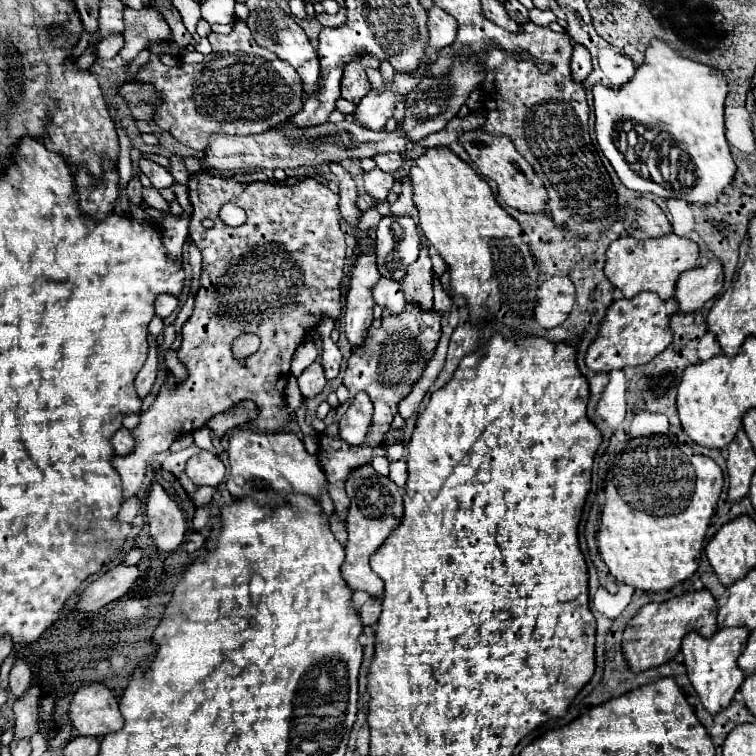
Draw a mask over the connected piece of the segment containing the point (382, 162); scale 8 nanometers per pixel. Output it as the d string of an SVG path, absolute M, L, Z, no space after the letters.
M400 153L376 155L376 157L374 157L374 161L376 161L376 165L378 165L384 173L388 173L388 175L396 175L396 173L400 171L402 163L404 163L404 159L402 159L402 155L400 155Z

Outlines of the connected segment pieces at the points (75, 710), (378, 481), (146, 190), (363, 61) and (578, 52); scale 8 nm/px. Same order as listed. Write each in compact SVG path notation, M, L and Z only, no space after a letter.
M92 683L76 691L68 709L68 717L72 727L82 737L102 739L104 735L124 727L116 697L100 683Z
M368 463L352 471L346 481L346 493L350 497L350 509L346 517L348 543L346 559L342 563L342 577L352 591L366 591L370 597L382 597L384 583L380 583L380 577L368 567L368 557L378 551L388 535L398 527L402 519L402 493L384 475L376 475Z
M142 187L142 199L144 199L144 203L148 203L148 205L152 205L152 207L164 211L164 213L168 213L170 205L162 199L162 195L158 193L158 189L154 189L154 187Z
M360 57L356 61L350 61L344 69L344 79L342 79L342 97L346 101L358 103L368 91L370 91L370 83L368 83L368 75L366 69L378 69L380 61L372 59L372 57Z
M574 45L574 57L572 57L572 77L576 81L584 81L588 73L592 71L590 65L590 53L582 45Z

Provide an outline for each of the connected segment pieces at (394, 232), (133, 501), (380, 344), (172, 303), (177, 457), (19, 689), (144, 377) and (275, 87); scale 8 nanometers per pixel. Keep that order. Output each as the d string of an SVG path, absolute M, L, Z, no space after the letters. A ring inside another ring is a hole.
M388 215L376 227L378 271L394 281L402 281L408 265L418 259L420 235L412 219Z
M134 495L134 497L130 497L128 501L122 503L120 513L118 513L118 519L120 519L120 521L128 521L128 523L132 523L134 517L136 517L136 511L138 511L138 497Z
M406 307L396 319L390 315L382 315L380 329L370 329L364 337L362 345L352 347L352 355L348 359L348 367L344 373L344 385L350 393L366 391L376 407L374 421L370 427L370 437L384 437L392 423L392 415L402 397L406 397L412 385L420 379L426 359L432 355L434 347L440 339L440 315L432 311L432 315L424 315L424 311L416 311L416 307Z
M162 293L162 295L158 295L158 297L156 297L154 305L156 305L156 313L158 313L162 319L166 319L166 317L168 317L168 315L170 315L170 313L176 309L178 299L176 299L174 295Z
M193 444L190 448L179 451L177 453L171 453L163 461L162 469L167 470L177 476L184 471L188 459L190 459L190 457L193 457L194 455L198 455L200 451L201 449Z
M16 661L12 671L10 671L10 685L8 685L8 691L14 699L20 699L32 685L32 673L30 673L30 667L26 661Z
M148 333L148 357L144 361L144 367L136 375L136 389L142 397L146 397L152 389L152 383L156 379L156 369L158 369L158 353L156 353L156 341Z
M242 19L234 21L234 29L228 35L210 33L208 41L212 45L212 53L208 53L198 65L168 67L150 55L148 63L136 71L136 83L152 83L156 89L160 103L154 105L152 121L162 131L172 133L186 147L204 151L214 133L264 133L300 111L302 91L296 71L272 55L272 51L258 47ZM274 73L282 81L274 81Z

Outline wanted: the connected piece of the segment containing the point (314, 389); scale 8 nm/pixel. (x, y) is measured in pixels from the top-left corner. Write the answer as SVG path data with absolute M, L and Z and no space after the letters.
M314 361L310 367L306 367L302 371L302 375L298 377L298 387L304 397L316 397L324 385L326 385L326 377L324 377L324 369L320 367L318 361Z

